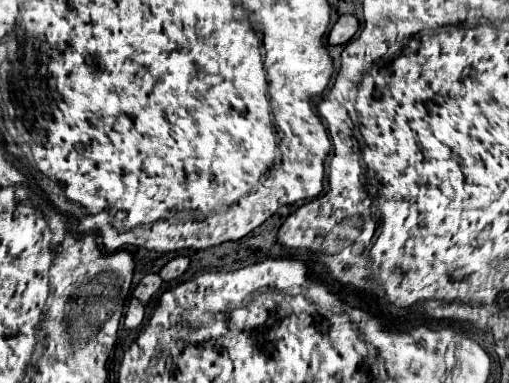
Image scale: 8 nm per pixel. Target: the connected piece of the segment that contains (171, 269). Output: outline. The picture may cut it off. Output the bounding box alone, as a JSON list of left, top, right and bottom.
[159,257,191,281]

